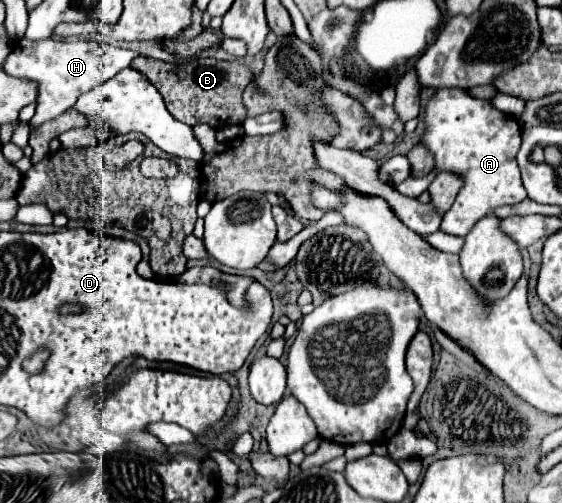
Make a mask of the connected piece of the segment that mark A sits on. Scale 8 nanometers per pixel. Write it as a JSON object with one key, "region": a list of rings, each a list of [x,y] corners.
{"region":[[[440,88],[426,104],[426,130],[420,144],[436,156],[436,168],[420,180],[412,178],[412,182],[402,182],[397,190],[408,198],[418,198],[430,186],[438,170],[464,176],[464,186],[440,224],[440,230],[446,234],[464,238],[492,208],[517,204],[527,197],[516,164],[520,126],[508,114],[494,110],[488,100],[476,100],[460,88]]]}

